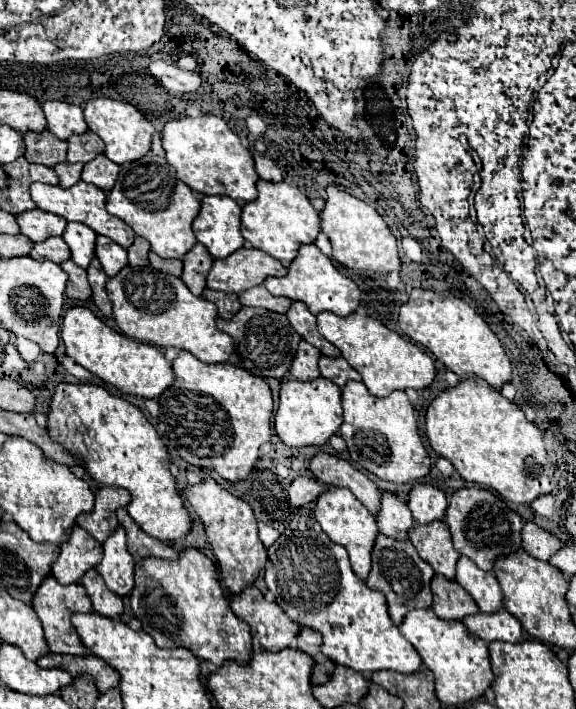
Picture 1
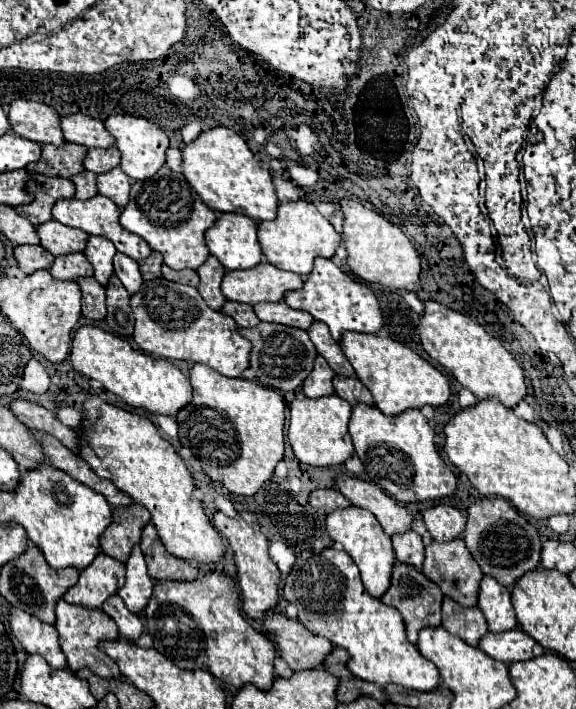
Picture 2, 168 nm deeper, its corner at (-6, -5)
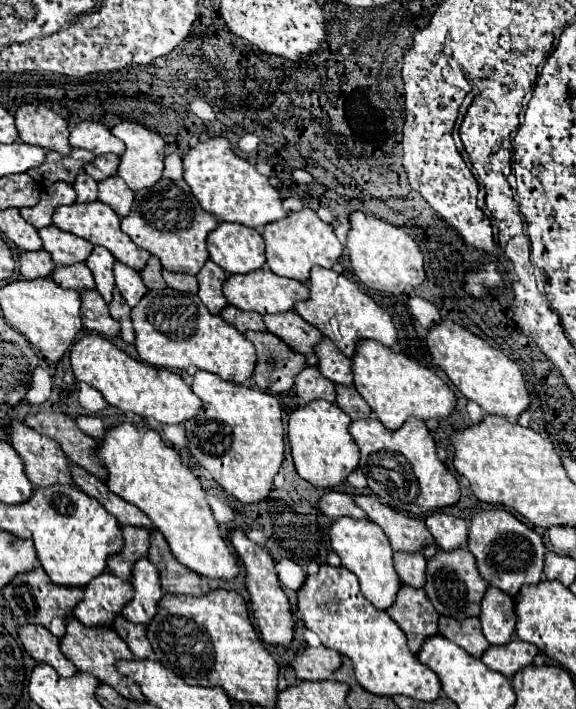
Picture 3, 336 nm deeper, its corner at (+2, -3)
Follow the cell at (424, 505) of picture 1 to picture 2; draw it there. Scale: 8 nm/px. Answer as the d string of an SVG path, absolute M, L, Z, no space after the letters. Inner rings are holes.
M434 505L428 507L422 515L426 529L436 541L446 541L460 537L466 525L466 517L452 505Z

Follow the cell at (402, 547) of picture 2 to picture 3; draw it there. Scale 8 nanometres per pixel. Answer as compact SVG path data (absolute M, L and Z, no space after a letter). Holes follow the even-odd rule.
M394 553L394 567L404 585L414 589L426 583L426 559L422 553Z

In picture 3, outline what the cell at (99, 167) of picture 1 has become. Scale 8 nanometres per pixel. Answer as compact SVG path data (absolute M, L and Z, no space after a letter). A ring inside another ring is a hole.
M116 175L116 177L108 177L108 179L98 183L98 199L102 203L110 205L118 213L118 217L126 217L130 213L130 209L132 209L134 193Z

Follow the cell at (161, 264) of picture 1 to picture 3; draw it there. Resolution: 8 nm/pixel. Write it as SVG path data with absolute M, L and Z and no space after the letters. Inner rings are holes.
M164 271L162 273L168 287L176 289L176 291L186 291L186 293L196 293L198 291L198 281L196 277L192 275L182 275L182 273L170 273L170 271Z

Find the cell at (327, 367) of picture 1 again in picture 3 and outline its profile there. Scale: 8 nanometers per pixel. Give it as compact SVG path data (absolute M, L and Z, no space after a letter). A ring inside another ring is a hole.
M336 387L336 393L338 393L338 407L350 415L352 421L356 419L368 419L372 415L372 409L368 407L368 403L362 399L362 395L356 391L356 387Z

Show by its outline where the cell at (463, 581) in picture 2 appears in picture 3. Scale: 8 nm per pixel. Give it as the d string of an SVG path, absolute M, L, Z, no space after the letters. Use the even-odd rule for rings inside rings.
M464 547L454 549L454 551L438 551L430 561L426 569L426 587L424 591L428 593L428 599L432 601L434 609L440 615L452 617L452 619L466 619L466 617L480 617L480 601L484 599L484 593L488 589L488 583L480 577L476 569L476 559L472 553Z

